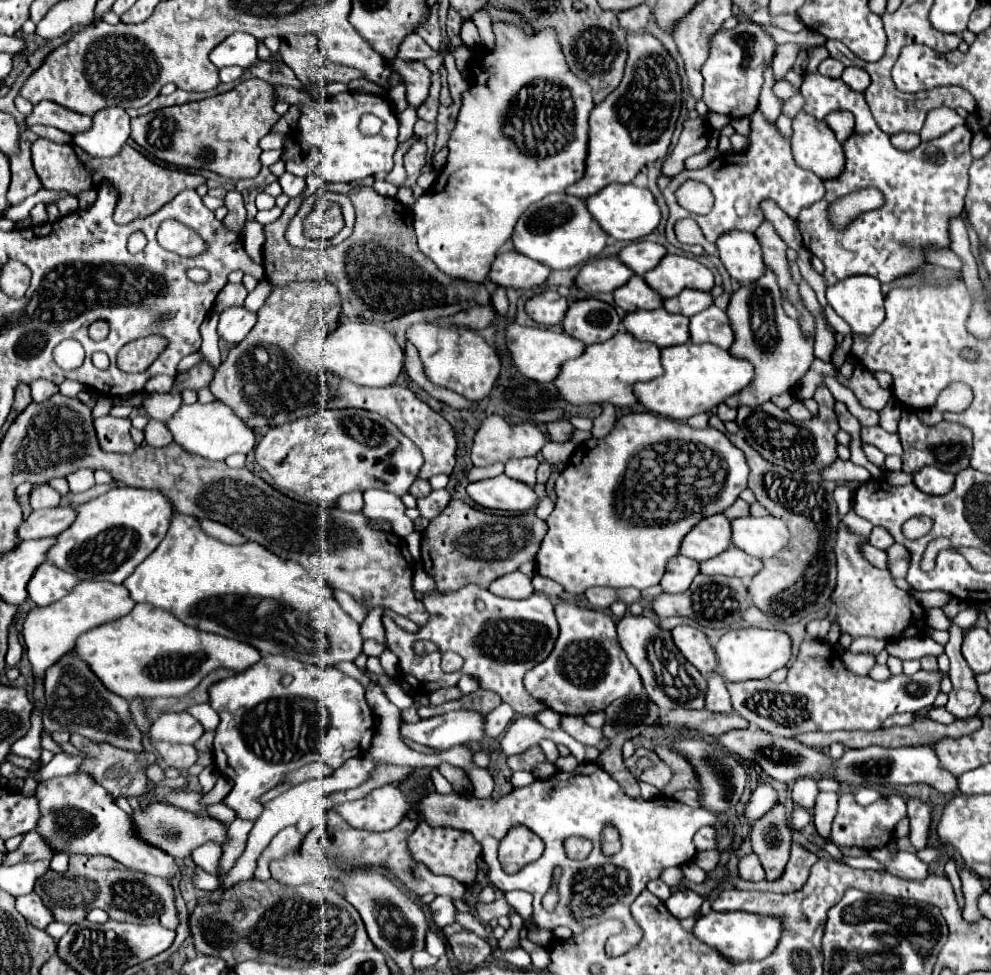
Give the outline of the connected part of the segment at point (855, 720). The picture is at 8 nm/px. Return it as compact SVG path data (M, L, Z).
M809 639L801 643L795 663L789 667L787 679L775 685L769 679L727 683L733 709L771 735L793 737L809 731L837 731L837 729L863 729L873 731L895 713L919 713L933 705L941 691L943 671L919 671L911 677L895 675L887 681L875 681L871 677L857 677L845 669L839 655L831 645Z

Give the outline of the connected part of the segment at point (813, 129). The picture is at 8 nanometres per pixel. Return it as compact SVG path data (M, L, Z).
M805 111L797 113L793 117L793 134L791 137L792 154L795 157L795 163L801 165L803 169L813 171L821 179L833 179L843 171L845 155L841 143L835 139L835 133L829 129L825 121L813 119Z

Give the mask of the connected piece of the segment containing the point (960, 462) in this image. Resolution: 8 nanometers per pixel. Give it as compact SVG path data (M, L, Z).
M903 409L903 417L899 421L899 437L903 445L903 471L905 473L917 473L925 465L933 465L937 469L949 471L949 473L959 473L961 469L969 467L969 457L971 457L971 431L949 421L941 421L933 427L925 425L919 421L915 411Z

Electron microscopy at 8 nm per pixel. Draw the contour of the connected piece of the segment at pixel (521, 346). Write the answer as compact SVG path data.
M509 323L507 327L507 349L515 361L515 367L529 379L538 384L551 383L561 371L563 361L569 361L573 357L579 357L585 351L585 343L573 339L571 335L565 335L563 331L555 329L535 329L535 327L523 327L519 323Z

